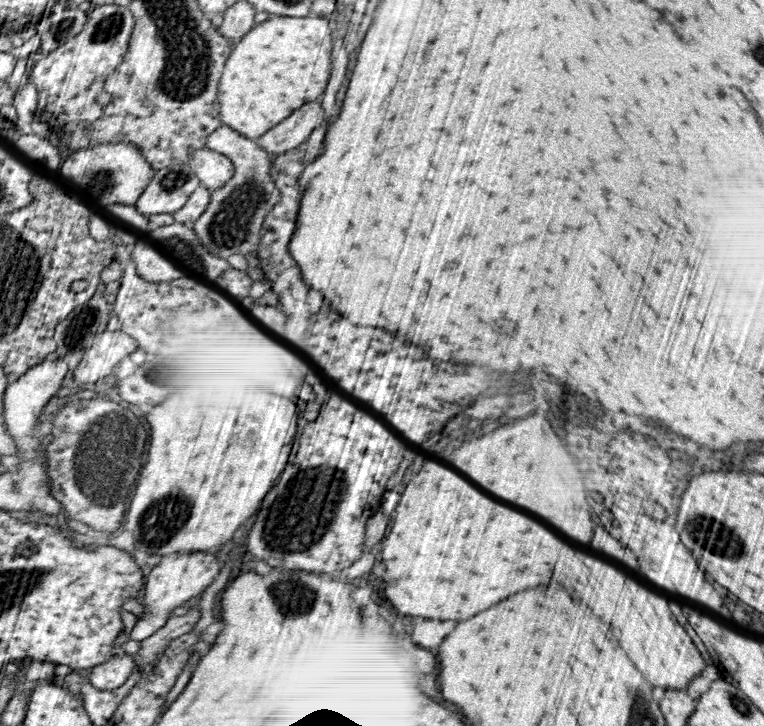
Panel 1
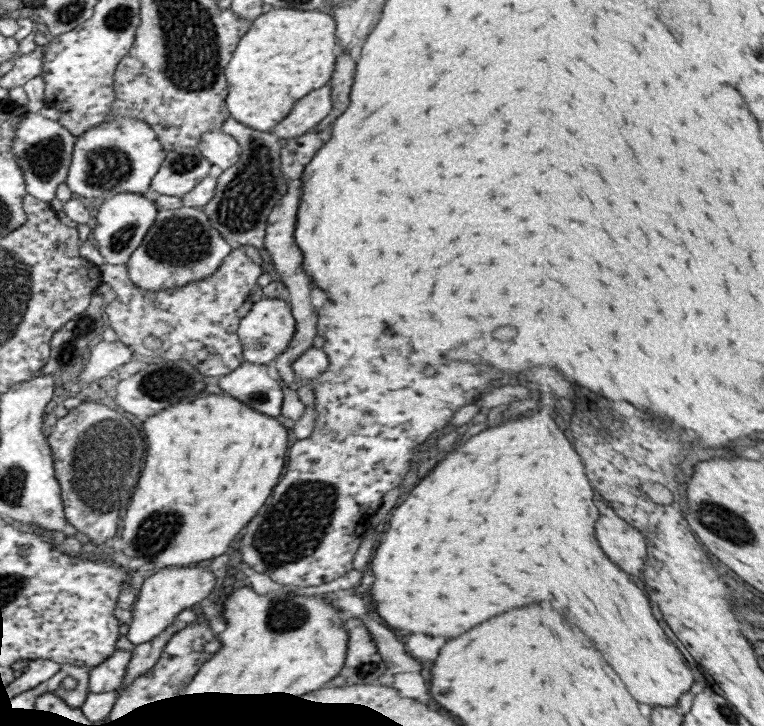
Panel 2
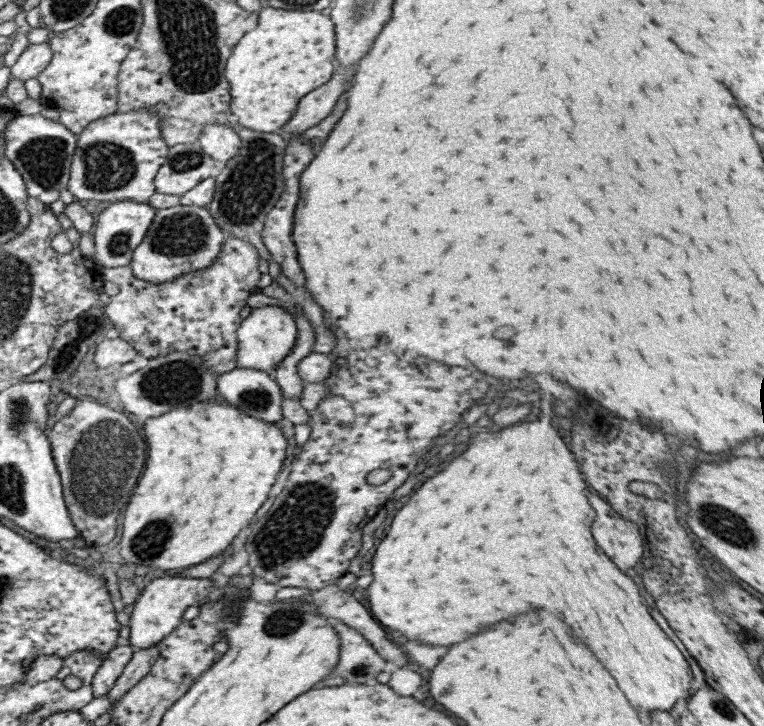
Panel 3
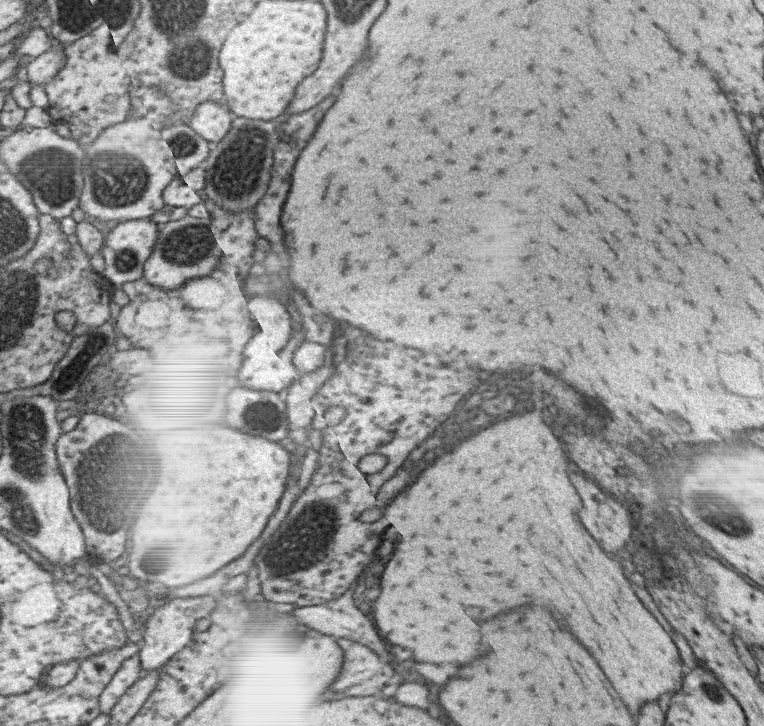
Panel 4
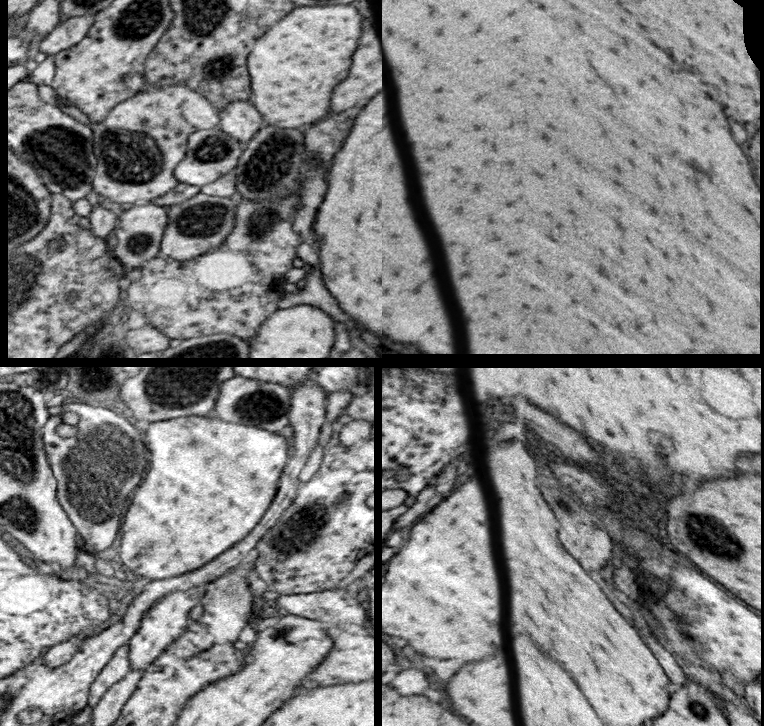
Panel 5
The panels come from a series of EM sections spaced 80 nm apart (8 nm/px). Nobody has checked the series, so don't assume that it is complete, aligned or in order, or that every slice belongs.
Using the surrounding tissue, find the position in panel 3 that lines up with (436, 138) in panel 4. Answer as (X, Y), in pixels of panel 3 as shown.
(444, 151)

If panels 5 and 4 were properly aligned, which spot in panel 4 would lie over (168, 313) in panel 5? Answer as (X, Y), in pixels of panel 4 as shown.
(154, 334)

